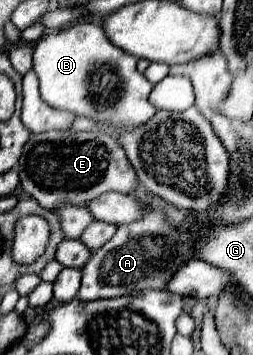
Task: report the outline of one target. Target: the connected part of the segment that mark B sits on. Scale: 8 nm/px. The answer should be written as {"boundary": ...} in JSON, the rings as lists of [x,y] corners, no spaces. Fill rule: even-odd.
{"boundary":[[[85,20],[59,34],[43,36],[33,48],[33,70],[39,76],[41,96],[51,108],[111,122],[111,126],[145,124],[155,114],[149,102],[153,84],[137,70],[135,56],[111,44],[101,24]]]}

